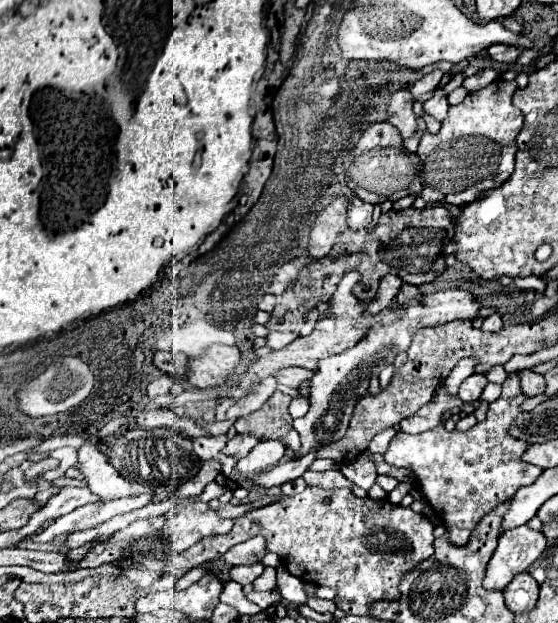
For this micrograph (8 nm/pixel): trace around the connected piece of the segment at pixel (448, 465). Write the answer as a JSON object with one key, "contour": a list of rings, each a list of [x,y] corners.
{"contour":[[[517,395],[513,399],[497,399],[489,403],[487,419],[465,433],[457,429],[447,431],[443,425],[437,425],[421,435],[407,435],[399,431],[385,453],[387,463],[407,467],[415,473],[425,499],[443,519],[443,525],[455,545],[465,545],[471,531],[487,511],[511,499],[519,487],[531,485],[541,473],[539,467],[521,461],[521,455],[529,445],[507,437],[507,429],[521,413],[519,407],[523,401],[525,395]]]}

